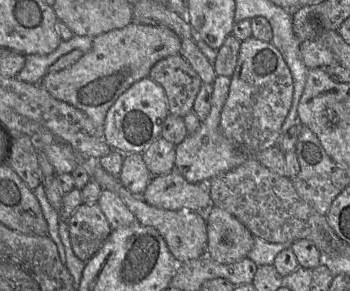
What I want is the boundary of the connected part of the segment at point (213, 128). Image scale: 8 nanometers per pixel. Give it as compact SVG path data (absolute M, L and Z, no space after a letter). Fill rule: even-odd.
M216 75L213 82L211 109L207 117L201 121L199 128L188 134L183 141L176 145L175 169L193 184L207 184L217 175L225 173L241 165L251 155L237 149L223 134L220 128L220 115L227 99L230 86L230 77Z

